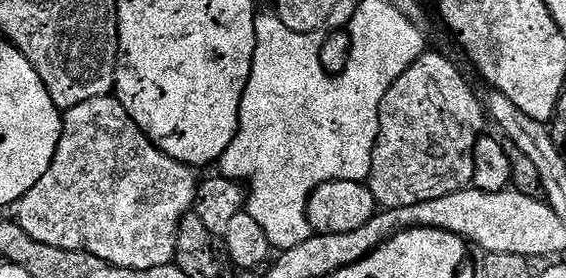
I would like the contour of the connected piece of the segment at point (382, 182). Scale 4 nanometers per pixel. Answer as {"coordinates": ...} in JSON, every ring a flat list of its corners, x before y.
{"coordinates":[[427,52,419,56,419,60,391,84,379,108,379,136,375,140,367,179,378,207,411,208,411,204,423,204,423,200,439,200,439,196,470,189,475,172,475,144,486,133,485,122,487,126,487,110,482,99,469,87,460,68,441,54]]}

